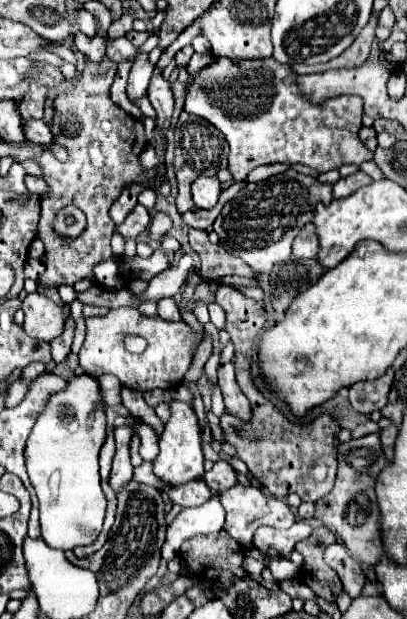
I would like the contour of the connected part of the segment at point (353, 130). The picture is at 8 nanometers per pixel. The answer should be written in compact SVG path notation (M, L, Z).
M273 57L245 61L213 59L209 65L189 75L183 109L207 119L225 135L229 143L229 171L235 181L243 181L247 173L259 165L301 163L317 173L325 173L339 169L341 165L361 165L373 157L373 151L369 151L359 139L363 117L361 97L341 95L337 99L327 99L325 103L309 103L297 87L297 73L291 67L281 67Z

